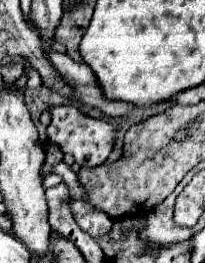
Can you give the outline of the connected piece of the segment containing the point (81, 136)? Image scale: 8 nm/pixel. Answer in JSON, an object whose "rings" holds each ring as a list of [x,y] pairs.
{"rings":[[[66,104],[52,106],[50,116],[52,116],[52,120],[46,130],[46,136],[50,142],[56,142],[64,154],[72,154],[80,166],[104,164],[104,160],[108,158],[112,144],[114,144],[114,126],[112,124],[108,124],[104,120],[90,118],[90,116],[82,114],[78,108],[66,106]]]}

